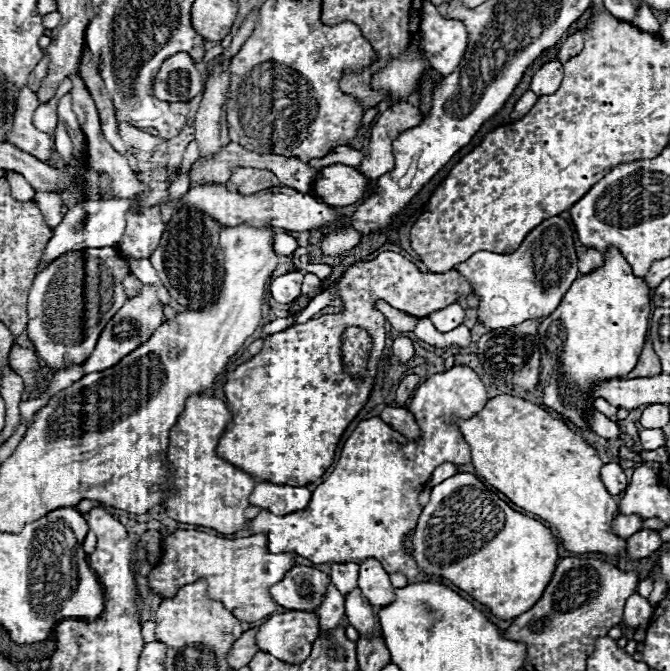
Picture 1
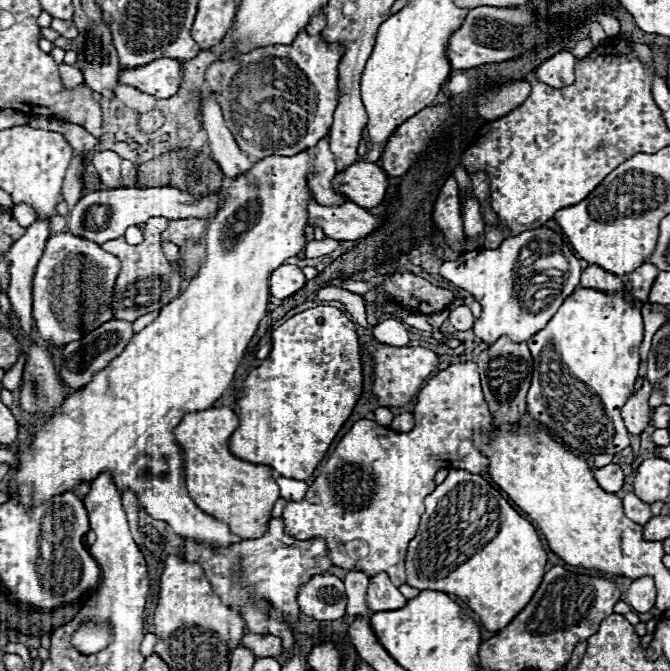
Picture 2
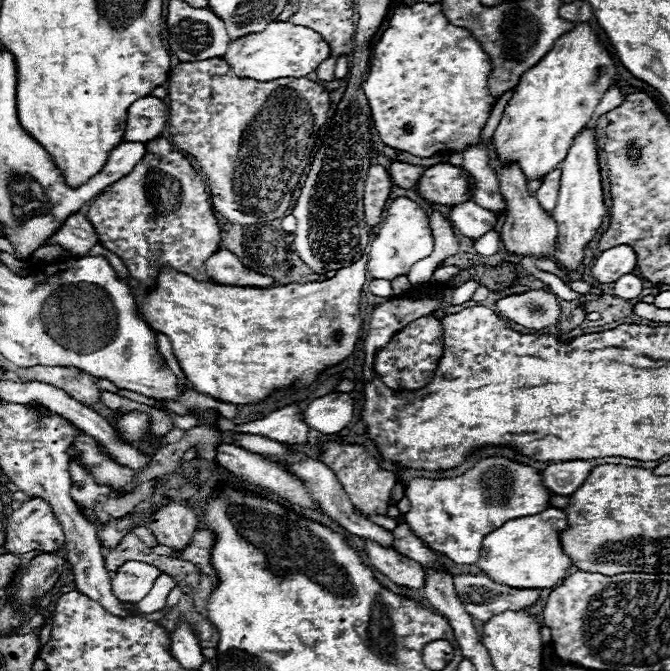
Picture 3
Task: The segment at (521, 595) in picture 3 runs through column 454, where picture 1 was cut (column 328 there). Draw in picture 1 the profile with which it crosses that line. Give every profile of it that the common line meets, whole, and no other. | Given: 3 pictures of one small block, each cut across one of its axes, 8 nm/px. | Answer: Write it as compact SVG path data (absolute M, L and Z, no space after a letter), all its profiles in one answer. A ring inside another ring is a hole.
M294 566L270 592L274 602L286 610L314 612L320 608L330 584L328 574L308 566Z

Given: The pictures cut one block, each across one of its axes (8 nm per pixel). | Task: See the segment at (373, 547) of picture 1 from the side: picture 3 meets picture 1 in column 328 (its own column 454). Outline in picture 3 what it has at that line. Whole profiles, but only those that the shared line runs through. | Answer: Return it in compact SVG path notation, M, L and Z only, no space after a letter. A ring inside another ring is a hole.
M498 454L484 460L480 458L470 470L452 478L432 480L414 476L406 486L412 508L404 516L404 522L416 538L454 564L476 564L484 536L498 530L508 520L532 516L550 508L550 490L542 480L540 470L534 466Z

